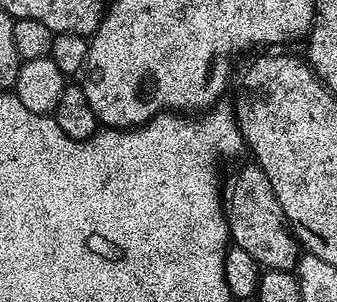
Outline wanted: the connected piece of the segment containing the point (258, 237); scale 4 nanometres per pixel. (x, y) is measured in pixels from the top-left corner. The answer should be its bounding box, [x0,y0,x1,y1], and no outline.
[222,165,302,272]

